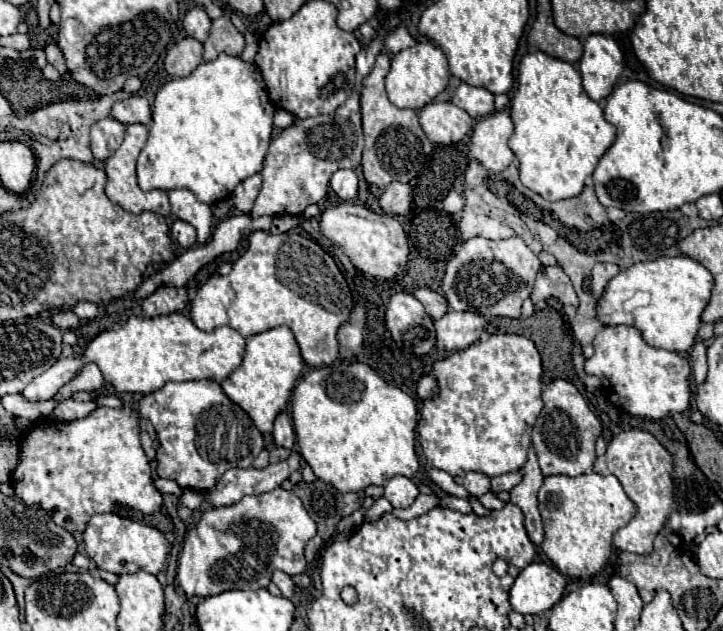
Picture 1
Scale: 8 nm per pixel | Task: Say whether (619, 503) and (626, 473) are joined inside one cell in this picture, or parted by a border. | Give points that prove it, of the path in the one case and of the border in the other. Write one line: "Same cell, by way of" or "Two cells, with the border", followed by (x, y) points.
Two cells, with the border (612, 474), (618, 478), (624, 492), (636, 507), (634, 517), (626, 526), (616, 530), (616, 533), (613, 535), (612, 544), (614, 548)

